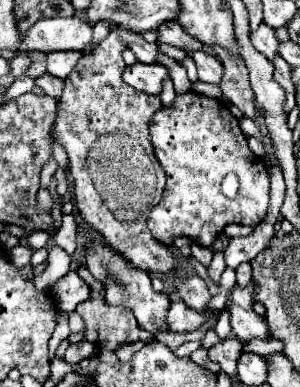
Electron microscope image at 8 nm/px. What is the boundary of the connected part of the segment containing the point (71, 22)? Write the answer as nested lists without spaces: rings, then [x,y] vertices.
[[[78,16],[72,18],[42,18],[28,34],[22,36],[22,50],[56,52],[56,50],[86,50],[92,44],[92,26]]]

